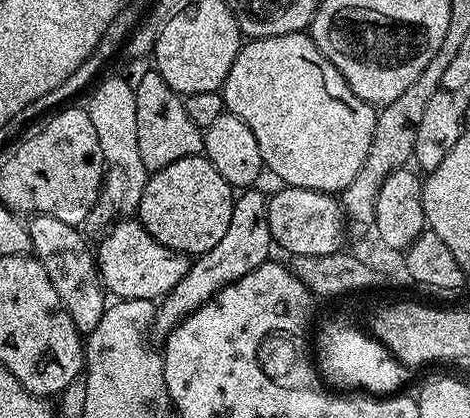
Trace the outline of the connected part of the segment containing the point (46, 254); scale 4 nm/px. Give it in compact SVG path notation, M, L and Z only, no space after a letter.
M33 214L26 224L29 236L32 237L35 258L44 265L52 287L72 317L79 334L87 335L100 322L106 308L106 293L101 285L93 250L88 249L84 239L85 234L75 224L59 221L56 217L47 215Z

